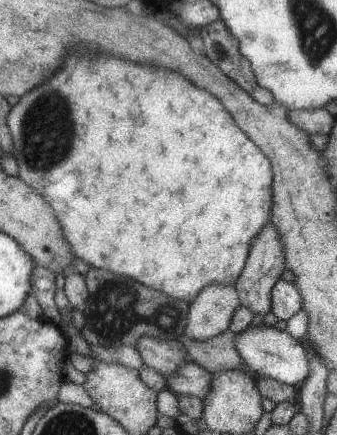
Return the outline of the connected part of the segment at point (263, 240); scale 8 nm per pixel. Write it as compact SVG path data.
M267 224L265 230L261 230L261 234L257 234L257 238L253 240L253 246L249 250L249 258L244 262L244 268L234 283L234 287L240 298L240 306L245 306L254 315L265 315L270 312L272 306L272 286L280 280L280 276L285 268L286 263L283 266L283 254L281 254L281 244L277 240L277 234Z

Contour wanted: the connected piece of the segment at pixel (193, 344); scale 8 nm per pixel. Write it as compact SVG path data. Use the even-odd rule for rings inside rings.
M227 329L207 340L189 340L183 334L177 340L185 347L187 360L204 367L211 374L217 370L248 371L247 365L243 364L241 356L237 354L233 338L235 334Z

